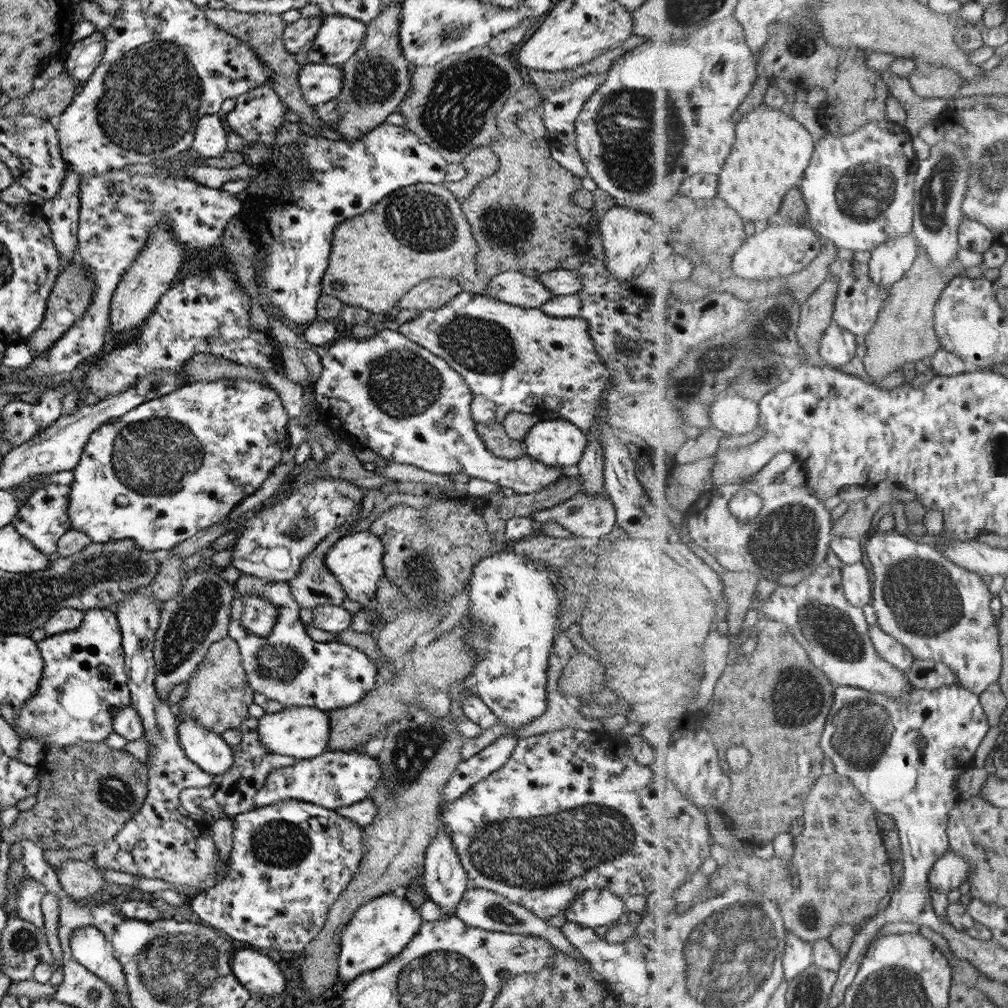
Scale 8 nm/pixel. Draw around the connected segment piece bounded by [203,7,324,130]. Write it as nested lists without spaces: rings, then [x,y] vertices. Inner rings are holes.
[[[203,7],[203,15],[209,22],[212,22],[217,28],[224,30],[234,36],[237,40],[241,40],[258,56],[263,66],[269,70],[269,85],[274,89],[275,94],[279,96],[281,102],[289,111],[295,113],[308,126],[319,130],[324,127],[323,122],[317,118],[317,114],[308,105],[308,102],[301,96],[299,86],[297,86],[297,73],[299,73],[299,64],[295,63],[294,55],[289,54],[282,43],[282,32],[286,22],[279,15],[271,15],[268,13],[239,13],[230,9],[211,10],[211,8]]]

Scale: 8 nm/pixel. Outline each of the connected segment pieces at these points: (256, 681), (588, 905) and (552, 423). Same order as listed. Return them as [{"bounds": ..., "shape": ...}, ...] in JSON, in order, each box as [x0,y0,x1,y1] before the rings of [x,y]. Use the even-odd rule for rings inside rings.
[{"bounds":[227,575,378,711],"shape":[[[239,575],[236,580],[236,588],[237,592],[239,592],[239,598],[234,598],[230,606],[227,635],[237,643],[244,675],[253,692],[263,694],[267,700],[273,700],[275,703],[281,704],[282,708],[313,707],[325,711],[327,709],[345,708],[355,704],[378,682],[374,662],[355,647],[339,641],[315,642],[311,640],[311,637],[304,629],[304,624],[299,620],[300,606],[295,602],[286,582],[268,582],[267,579],[260,579],[253,575]],[[244,594],[262,596],[267,603],[276,608],[275,624],[271,627],[267,636],[256,636],[256,634],[249,633],[242,627],[240,618],[244,607],[244,600],[242,599]]]},{"bounds":[563,890,627,928],"shape":[[[583,890],[563,911],[565,920],[587,928],[613,926],[627,918],[624,902],[607,890]]]},{"bounds":[521,420,585,469],"shape":[[[539,420],[521,442],[529,460],[550,467],[574,469],[585,449],[585,435],[565,420]]]}]

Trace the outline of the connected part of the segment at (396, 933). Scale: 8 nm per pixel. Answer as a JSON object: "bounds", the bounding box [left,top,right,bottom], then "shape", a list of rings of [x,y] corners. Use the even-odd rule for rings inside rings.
{"bounds":[335,893,422,983],"shape":[[[391,893],[367,900],[355,910],[353,917],[340,932],[339,955],[335,961],[337,978],[347,983],[363,972],[386,964],[391,958],[399,955],[417,933],[422,922],[417,910],[407,900],[397,898]]]}

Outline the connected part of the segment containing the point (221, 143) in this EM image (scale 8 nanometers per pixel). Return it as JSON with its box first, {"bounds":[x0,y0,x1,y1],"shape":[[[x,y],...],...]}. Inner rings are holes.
{"bounds":[190,114,226,159],"shape":[[[207,114],[196,122],[190,149],[203,159],[220,156],[225,150],[226,136],[219,117]]]}

